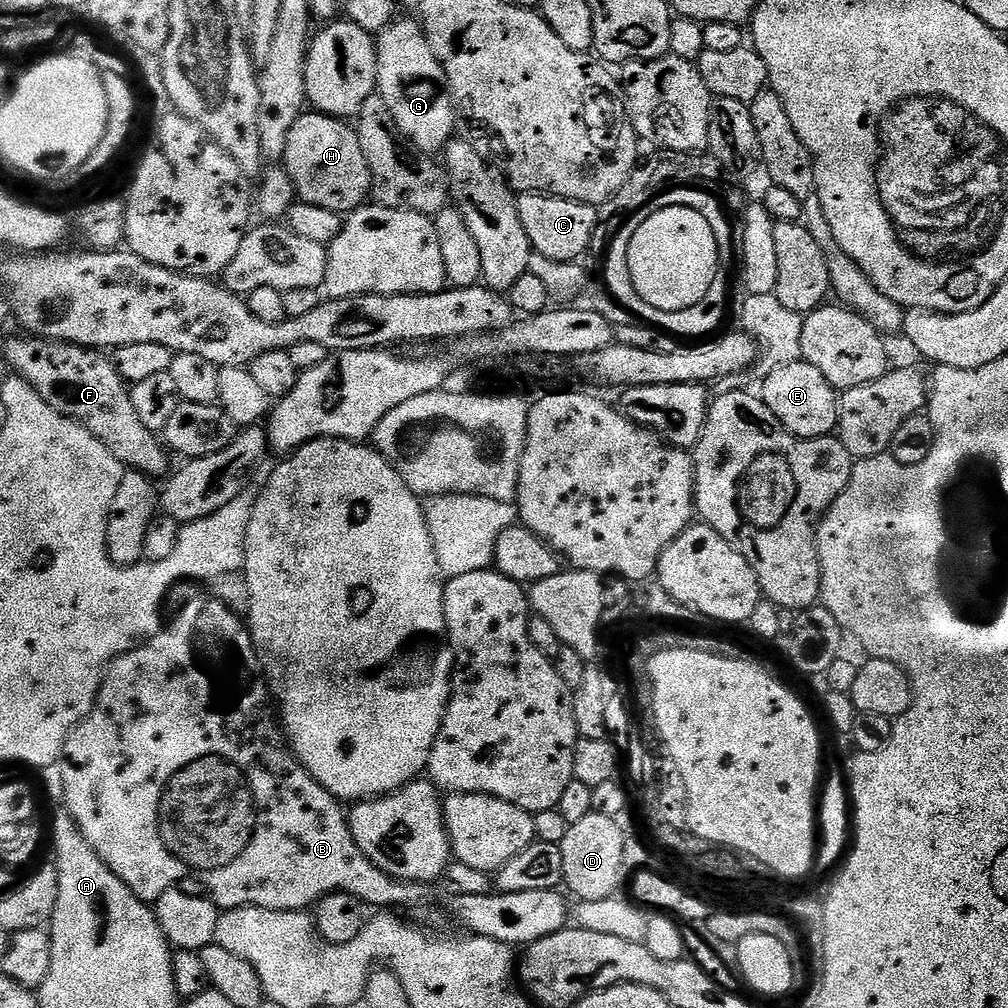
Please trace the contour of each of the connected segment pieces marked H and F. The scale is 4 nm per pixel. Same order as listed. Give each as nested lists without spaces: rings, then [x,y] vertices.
[[[315,110],[305,111],[304,115],[298,118],[298,122],[290,126],[290,134],[286,134],[282,166],[290,174],[290,182],[297,197],[305,204],[322,206],[322,210],[334,210],[341,214],[353,212],[369,199],[372,190],[368,163],[362,154],[355,127],[343,119],[325,116],[324,113]]]
[[[28,334],[19,335],[6,341],[2,352],[2,358],[15,375],[34,386],[48,406],[90,430],[122,466],[147,476],[163,472],[166,466],[163,445],[159,437],[139,421],[129,385],[125,384],[103,351],[33,338]]]

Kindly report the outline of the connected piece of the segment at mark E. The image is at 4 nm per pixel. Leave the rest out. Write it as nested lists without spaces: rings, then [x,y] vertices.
[[[804,359],[780,366],[763,377],[762,399],[768,411],[797,440],[809,440],[829,435],[836,426],[838,392],[826,382],[826,377]]]

